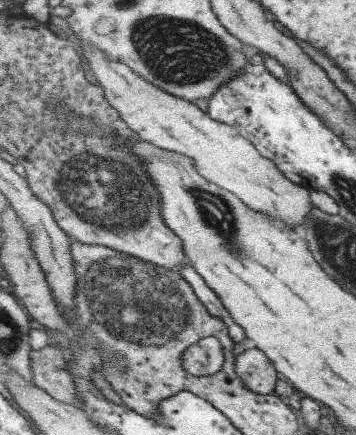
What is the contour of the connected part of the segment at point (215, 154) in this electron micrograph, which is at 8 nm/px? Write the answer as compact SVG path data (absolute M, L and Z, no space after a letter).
M79 42L94 78L101 83L104 94L113 107L120 111L138 137L146 139L163 149L186 155L194 159L197 169L211 183L232 191L249 207L279 218L288 226L302 232L304 223L311 218L312 192L309 188L284 175L273 159L261 155L236 127L213 119L207 111L199 109L193 102L166 92L149 83L142 75L125 63L117 63L104 55L104 51L93 44Z

